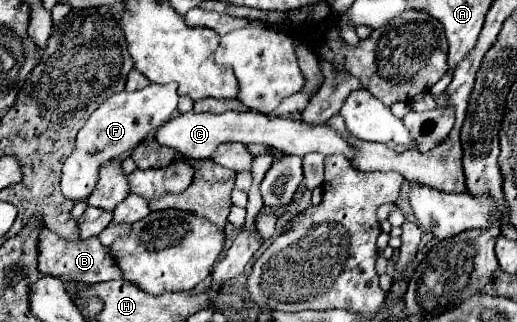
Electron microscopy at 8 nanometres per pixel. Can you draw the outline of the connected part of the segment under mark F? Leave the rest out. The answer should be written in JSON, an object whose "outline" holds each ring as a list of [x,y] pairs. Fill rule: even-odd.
{"outline":[[[150,84],[148,88],[136,92],[122,90],[118,94],[112,94],[108,100],[104,100],[100,108],[94,110],[92,116],[86,120],[84,128],[78,132],[76,148],[64,162],[62,184],[60,184],[62,194],[74,202],[86,200],[98,182],[98,172],[102,164],[138,146],[148,134],[158,130],[162,122],[168,122],[172,118],[176,106],[178,106],[176,84],[164,84],[164,86]]]}

